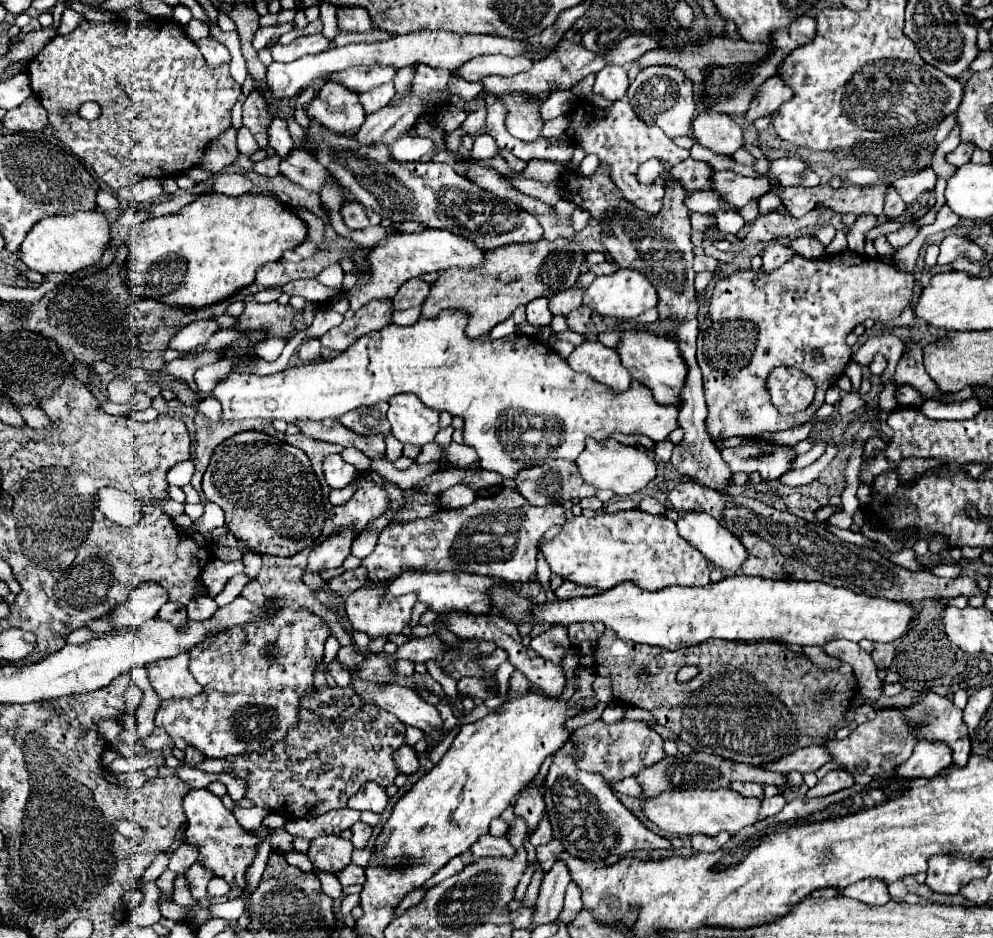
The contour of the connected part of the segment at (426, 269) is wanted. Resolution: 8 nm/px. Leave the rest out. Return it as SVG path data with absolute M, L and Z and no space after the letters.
M424 229L420 233L388 235L386 241L380 241L370 249L368 259L372 267L372 279L370 283L348 291L352 311L358 311L362 305L366 305L372 299L394 299L396 291L414 277L434 273L434 271L440 273L450 267L476 267L484 261L484 253L476 249L476 245L470 239L464 239L450 231Z

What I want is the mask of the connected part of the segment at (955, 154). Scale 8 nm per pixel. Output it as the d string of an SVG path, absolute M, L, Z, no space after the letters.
M960 143L952 153L946 155L946 161L952 163L952 165L956 165L956 167L962 167L962 165L966 165L970 161L974 149L976 149L974 143Z

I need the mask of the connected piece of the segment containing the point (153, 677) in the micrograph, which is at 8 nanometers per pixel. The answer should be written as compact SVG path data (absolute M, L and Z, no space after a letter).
M178 653L170 659L160 659L158 663L146 665L148 679L160 699L174 697L194 697L202 693L202 687L188 671L188 655Z

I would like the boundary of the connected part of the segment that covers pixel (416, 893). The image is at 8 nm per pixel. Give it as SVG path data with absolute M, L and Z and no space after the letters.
M414 889L412 893L408 893L402 901L400 901L400 905L394 909L394 917L398 917L398 915L402 915L402 911L406 911L408 907L412 907L412 905L416 905L422 897L424 897L424 889Z

